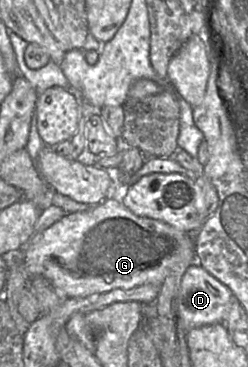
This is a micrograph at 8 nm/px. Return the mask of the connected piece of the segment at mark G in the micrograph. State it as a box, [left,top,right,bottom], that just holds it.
[24,198,196,299]

